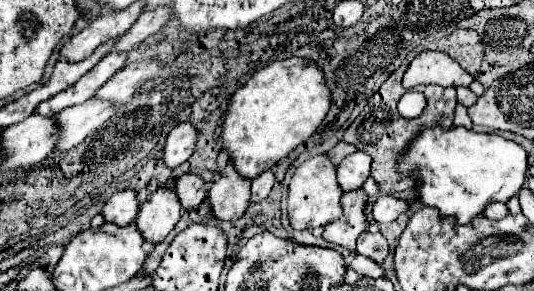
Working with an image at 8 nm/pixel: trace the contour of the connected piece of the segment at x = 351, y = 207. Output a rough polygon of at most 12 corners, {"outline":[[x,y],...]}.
{"outline":[[363,188],[341,198],[343,218],[325,226],[323,238],[355,254],[355,240],[369,230]]}

